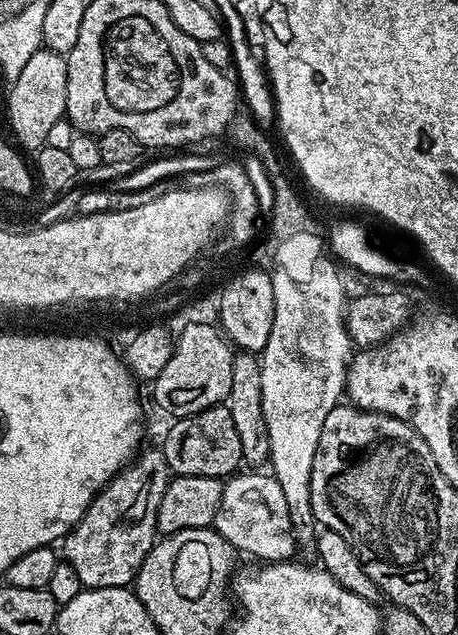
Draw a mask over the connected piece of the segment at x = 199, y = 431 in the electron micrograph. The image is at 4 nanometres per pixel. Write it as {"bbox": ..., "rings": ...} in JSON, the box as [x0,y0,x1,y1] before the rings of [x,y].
{"bbox":[161,404,244,480],"rings":[[[225,404],[174,419],[170,424],[172,426],[163,438],[161,449],[172,475],[209,476],[226,480],[240,469],[239,462],[244,461],[241,436],[237,436],[233,415]]]}

